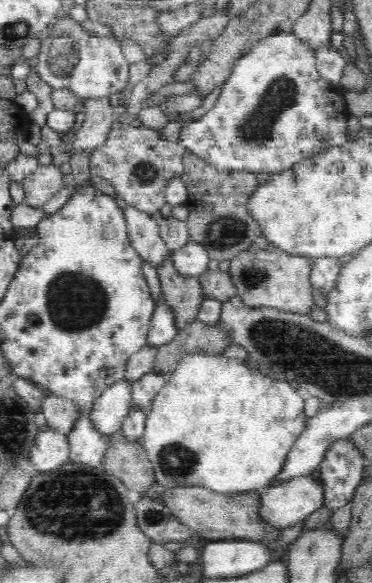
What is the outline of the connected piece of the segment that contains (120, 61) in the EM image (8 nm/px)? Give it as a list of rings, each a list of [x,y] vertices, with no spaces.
[[[64,16],[53,26],[48,24],[36,38],[39,39],[41,50],[33,59],[36,64],[38,78],[46,82],[47,86],[68,88],[74,91],[80,99],[101,99],[110,97],[126,88],[129,81],[127,62],[121,42],[108,38],[100,38],[92,32],[92,24],[102,24],[96,21],[76,21],[72,17]]]

